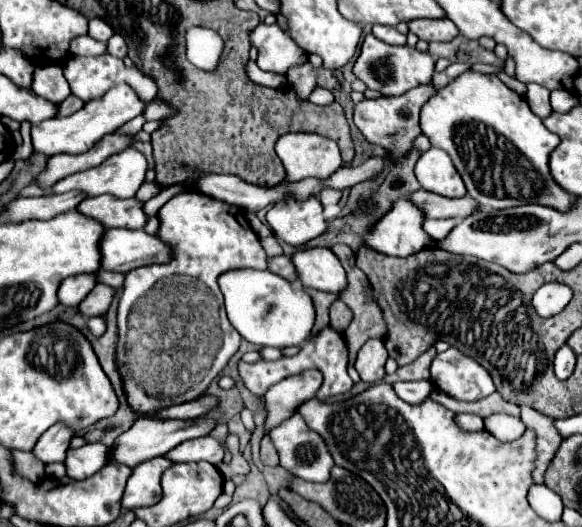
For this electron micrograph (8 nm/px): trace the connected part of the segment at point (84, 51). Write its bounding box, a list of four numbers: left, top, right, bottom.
[70,34,106,56]

